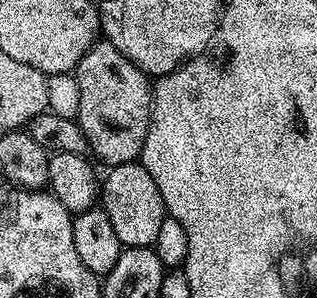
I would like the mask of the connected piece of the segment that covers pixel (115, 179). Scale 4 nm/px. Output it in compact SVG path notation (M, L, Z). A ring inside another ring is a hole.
M141 161L111 166L105 172L107 174L100 182L100 206L108 212L108 220L112 220L112 228L123 247L153 247L156 235L160 232L160 224L164 224L168 217L160 188L156 188L156 180L148 176Z

